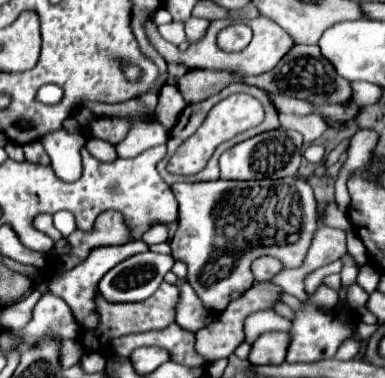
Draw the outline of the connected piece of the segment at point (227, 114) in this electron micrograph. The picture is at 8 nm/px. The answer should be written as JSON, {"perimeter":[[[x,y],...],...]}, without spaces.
{"perimeter":[[[233,94],[219,103],[217,103],[208,113],[205,121],[198,129],[196,135],[189,137],[179,146],[176,153],[170,157],[168,161],[168,169],[170,173],[180,173],[180,175],[194,175],[198,171],[202,171],[206,167],[206,159],[200,157],[210,157],[214,153],[214,149],[226,141],[228,137],[234,137],[240,131],[246,131],[254,125],[258,125],[264,119],[264,109],[260,102],[253,97],[245,94]]]}

